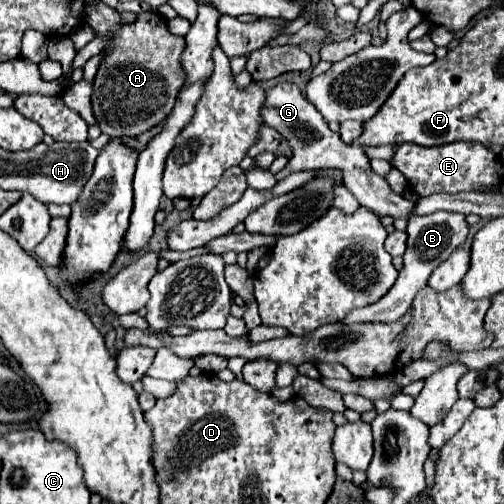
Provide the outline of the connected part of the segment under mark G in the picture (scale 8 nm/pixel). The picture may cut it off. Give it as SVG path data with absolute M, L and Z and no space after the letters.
M280 82L274 88L266 90L266 100L264 100L264 106L260 108L260 116L262 116L262 122L274 128L292 148L292 158L276 176L288 176L296 170L308 170L308 168L340 168L340 170L346 170L346 188L356 196L356 200L362 206L374 210L378 216L392 216L392 218L404 218L404 220L410 220L414 216L414 202L392 192L388 182L382 176L372 172L370 160L364 154L364 150L358 144L352 144L352 146L344 144L340 134L328 128L324 118L302 96L296 84Z

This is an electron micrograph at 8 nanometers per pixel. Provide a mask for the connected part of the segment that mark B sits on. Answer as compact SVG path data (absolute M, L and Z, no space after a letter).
M434 212L428 216L414 216L408 222L406 232L408 232L408 248L404 254L404 268L400 270L398 280L390 288L390 294L386 294L386 298L380 298L378 302L374 302L374 306L364 306L364 308L354 310L354 314L346 316L346 320L342 320L342 324L352 324L352 322L392 324L398 318L402 318L410 310L414 296L426 286L434 268L440 262L444 262L446 258L450 258L454 254L454 250L458 250L466 242L468 222L466 222L466 214L460 214L460 212Z

